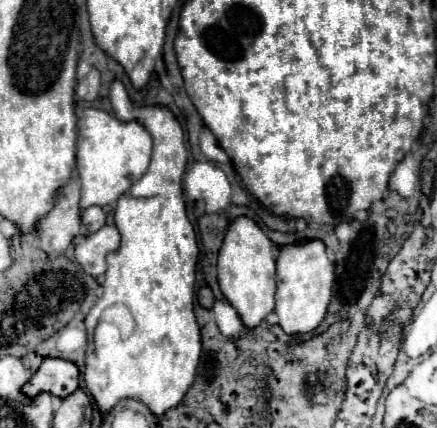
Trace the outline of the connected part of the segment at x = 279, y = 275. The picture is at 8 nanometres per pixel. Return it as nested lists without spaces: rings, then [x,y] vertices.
[[[320,239],[282,245],[276,259],[276,315],[280,327],[294,333],[308,333],[320,325],[326,315],[334,285],[334,265],[328,259],[326,245]]]

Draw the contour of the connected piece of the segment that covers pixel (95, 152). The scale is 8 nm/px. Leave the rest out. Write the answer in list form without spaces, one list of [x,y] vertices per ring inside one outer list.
[[[88,107],[78,119],[78,143],[76,143],[76,169],[82,185],[80,207],[112,205],[124,195],[134,179],[140,179],[150,165],[152,137],[136,119],[120,121],[116,115]]]

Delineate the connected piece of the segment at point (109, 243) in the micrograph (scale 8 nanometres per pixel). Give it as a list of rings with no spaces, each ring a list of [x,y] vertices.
[[[104,225],[100,231],[84,237],[82,243],[76,245],[76,261],[84,267],[86,273],[94,277],[106,271],[106,255],[120,245],[120,233],[114,225]]]

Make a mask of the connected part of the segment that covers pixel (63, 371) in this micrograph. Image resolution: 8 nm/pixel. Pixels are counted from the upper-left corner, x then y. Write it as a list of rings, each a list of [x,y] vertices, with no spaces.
[[[48,357],[34,373],[34,377],[22,387],[22,391],[28,397],[34,397],[40,391],[48,391],[64,399],[78,389],[78,377],[80,377],[80,369],[76,363]]]

